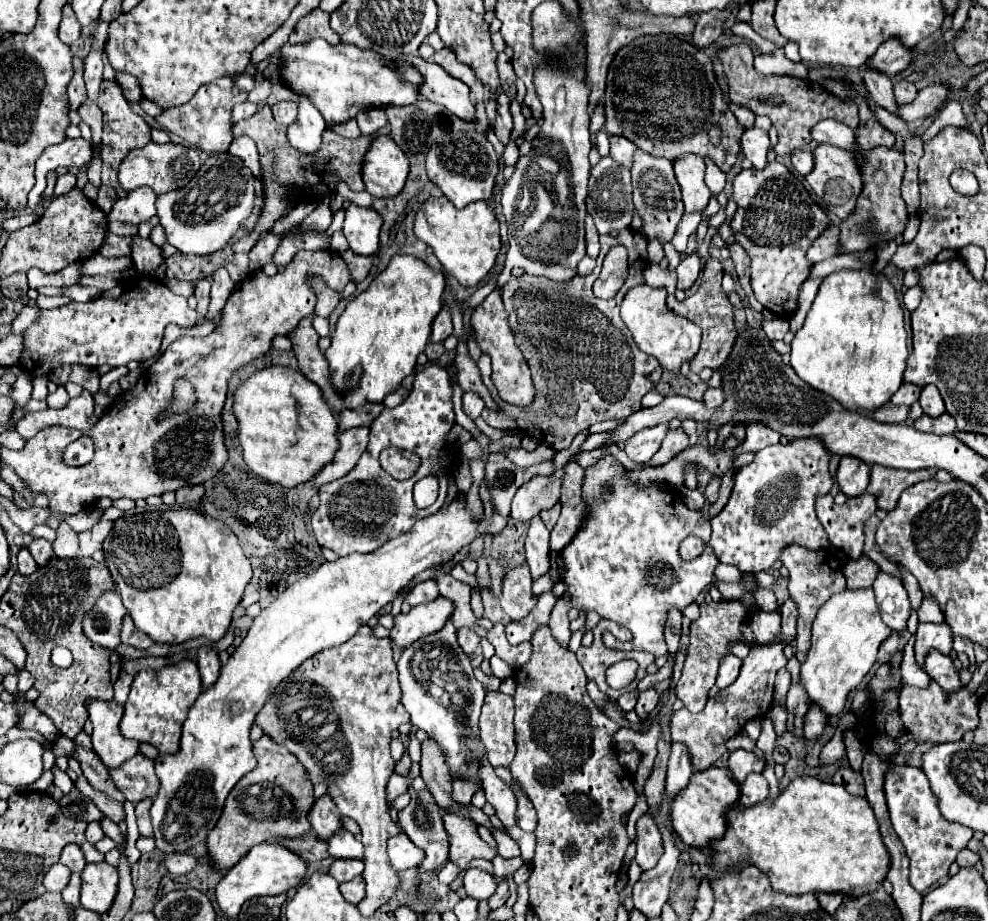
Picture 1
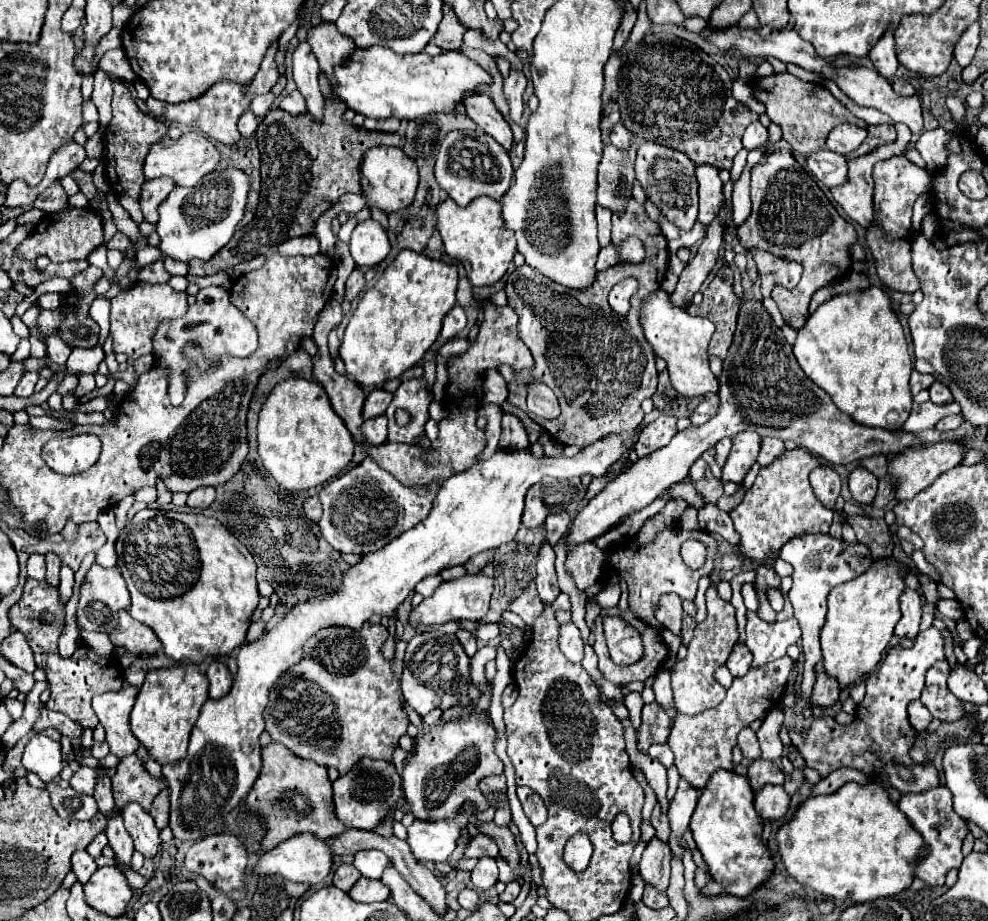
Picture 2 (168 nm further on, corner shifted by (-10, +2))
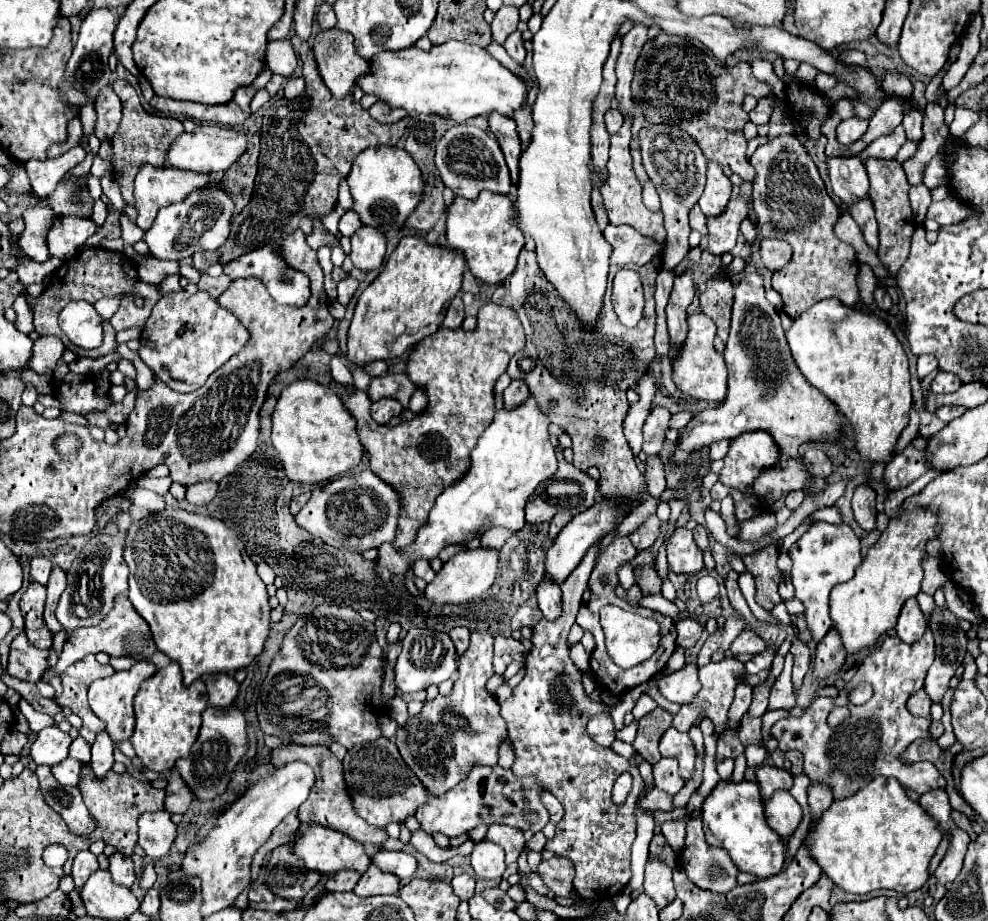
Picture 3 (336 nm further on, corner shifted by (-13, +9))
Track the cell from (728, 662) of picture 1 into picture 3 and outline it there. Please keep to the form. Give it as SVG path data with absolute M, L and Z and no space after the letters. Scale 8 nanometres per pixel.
M744 628L730 646L732 654L758 654L764 650L766 650L766 642L750 628Z

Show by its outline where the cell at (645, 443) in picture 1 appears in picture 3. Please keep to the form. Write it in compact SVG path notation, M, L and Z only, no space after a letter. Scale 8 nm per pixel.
M654 406L646 424L644 424L644 454L658 454L666 442L670 412L662 406Z

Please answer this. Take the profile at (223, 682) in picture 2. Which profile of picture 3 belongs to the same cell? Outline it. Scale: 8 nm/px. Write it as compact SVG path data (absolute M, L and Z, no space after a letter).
M166 506L158 514L150 514L130 526L124 544L124 562L130 568L128 598L136 612L148 622L156 648L180 664L184 686L204 674L212 674L204 678L210 704L216 708L230 706L240 690L230 674L246 668L264 650L272 610L266 586L256 574L256 564L250 560L236 532L216 518Z

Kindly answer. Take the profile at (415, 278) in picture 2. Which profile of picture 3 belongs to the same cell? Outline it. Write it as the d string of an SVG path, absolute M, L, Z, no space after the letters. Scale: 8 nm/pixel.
M404 236L386 260L378 278L360 294L348 330L348 362L364 366L372 360L388 360L412 348L420 338L438 330L448 302L460 292L466 260L448 246L428 244L422 236Z

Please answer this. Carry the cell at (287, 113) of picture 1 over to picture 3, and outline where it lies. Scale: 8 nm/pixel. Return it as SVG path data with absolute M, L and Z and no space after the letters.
M300 76L300 78L290 78L288 82L286 82L286 86L284 86L284 96L288 98L288 100L292 100L292 98L296 98L298 94L302 94L304 92L304 78Z

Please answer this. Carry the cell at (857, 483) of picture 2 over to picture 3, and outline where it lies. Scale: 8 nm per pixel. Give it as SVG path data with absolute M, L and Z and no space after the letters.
M860 484L856 488L854 498L852 498L852 510L862 530L866 532L876 530L876 492L870 486Z

